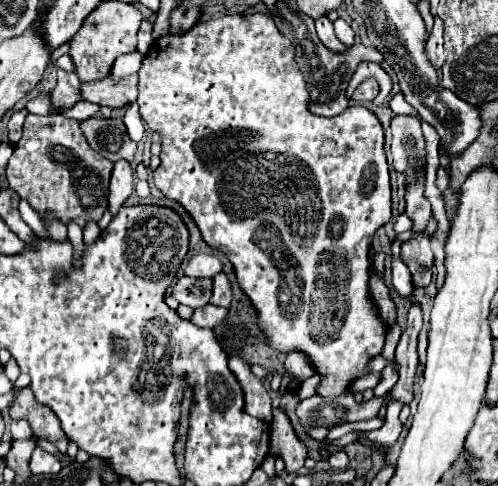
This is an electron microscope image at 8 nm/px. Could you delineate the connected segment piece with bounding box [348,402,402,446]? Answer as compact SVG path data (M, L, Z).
M390 402L382 428L370 430L370 432L352 432L352 438L348 442L356 442L356 440L364 438L374 446L392 446L398 440L400 432L402 432L402 422L398 418L400 410L402 410L400 402Z

